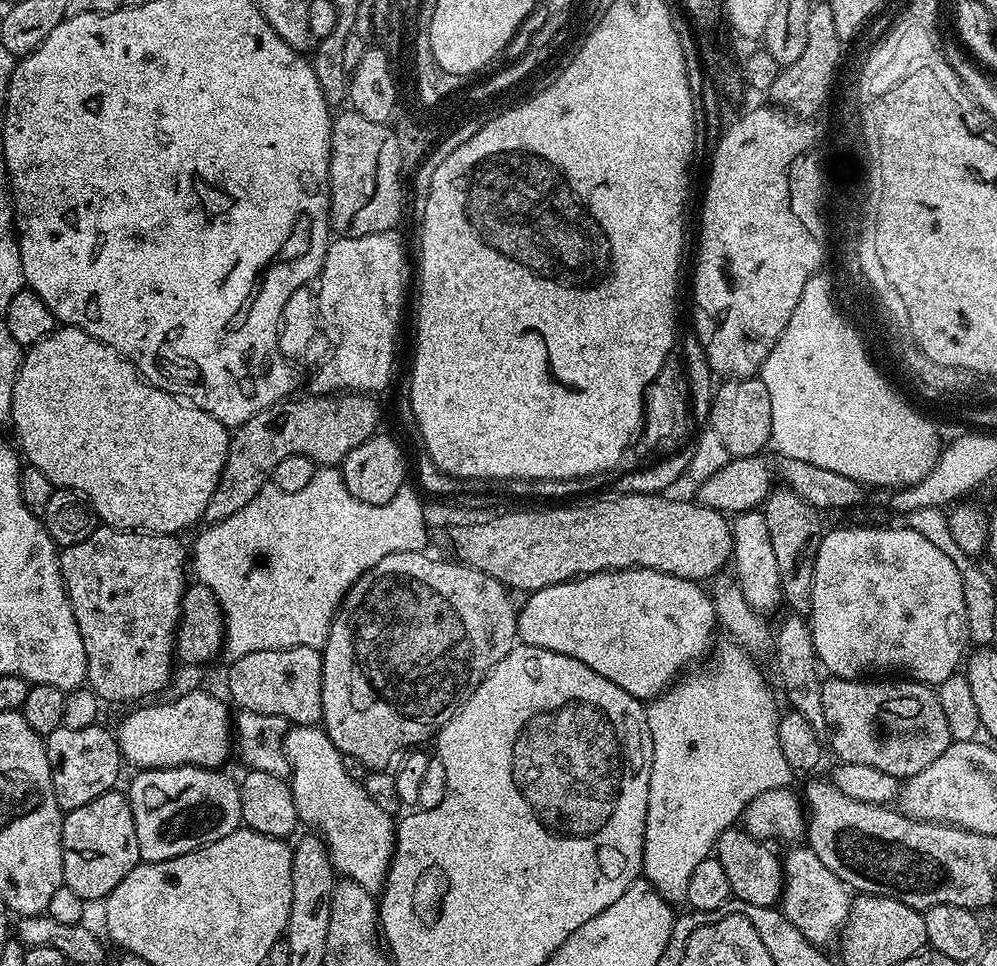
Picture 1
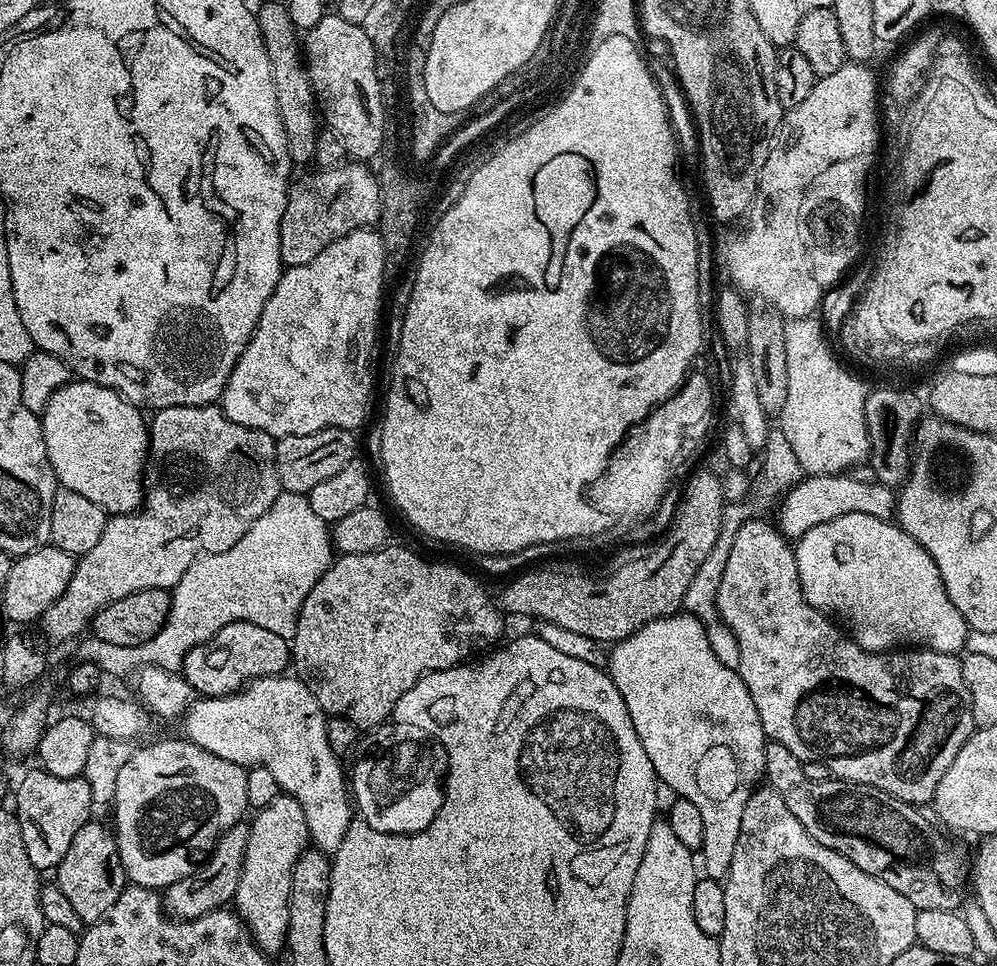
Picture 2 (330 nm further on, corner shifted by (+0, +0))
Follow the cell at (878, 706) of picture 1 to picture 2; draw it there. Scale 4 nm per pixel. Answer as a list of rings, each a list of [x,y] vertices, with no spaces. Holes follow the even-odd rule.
[[[757,518],[749,519],[734,535],[729,558],[722,572],[722,580],[718,584],[715,606],[721,622],[737,639],[740,663],[738,671],[746,690],[750,690],[750,698],[754,698],[754,710],[758,710],[758,718],[762,722],[762,730],[768,740],[786,746],[786,750],[790,750],[790,754],[797,756],[801,762],[809,760],[830,766],[833,777],[837,780],[849,780],[851,784],[874,786],[907,804],[924,806],[927,800],[929,803],[935,797],[938,782],[942,782],[942,774],[950,770],[950,762],[958,758],[958,750],[962,750],[962,746],[972,737],[977,727],[972,713],[970,690],[966,690],[966,678],[962,678],[959,655],[951,652],[932,652],[928,648],[891,652],[862,650],[862,646],[855,644],[851,636],[841,631],[829,617],[814,606],[810,606],[810,602],[806,602],[798,578],[798,562],[793,545],[775,523],[767,524],[766,521],[757,520]]]

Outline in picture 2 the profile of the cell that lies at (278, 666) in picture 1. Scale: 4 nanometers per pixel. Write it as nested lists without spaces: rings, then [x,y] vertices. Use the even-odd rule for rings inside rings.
[[[235,620],[222,626],[214,638],[194,646],[194,650],[186,654],[182,675],[193,693],[201,697],[229,696],[231,692],[238,692],[244,685],[261,680],[263,676],[281,675],[289,664],[289,641],[262,626],[254,626],[254,622]]]

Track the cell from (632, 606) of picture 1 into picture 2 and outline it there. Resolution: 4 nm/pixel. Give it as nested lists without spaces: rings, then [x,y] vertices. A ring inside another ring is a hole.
[[[689,614],[663,616],[646,626],[642,626],[624,640],[611,645],[610,659],[607,661],[606,671],[611,676],[614,686],[618,686],[618,690],[626,702],[626,710],[634,722],[634,730],[638,730],[642,750],[646,750],[646,758],[650,758],[650,762],[654,766],[657,781],[670,786],[670,790],[674,790],[679,799],[694,802],[694,806],[698,806],[698,810],[702,810],[702,830],[704,831],[702,872],[707,879],[723,881],[730,870],[730,862],[734,862],[734,846],[738,842],[738,834],[742,826],[742,810],[746,810],[746,802],[750,802],[753,792],[765,779],[764,745],[766,737],[762,730],[762,722],[758,718],[758,710],[754,710],[754,698],[750,698],[750,690],[746,690],[737,669],[723,665],[718,660],[718,655],[714,654],[714,650],[711,649],[710,638],[707,636],[704,621]]]

